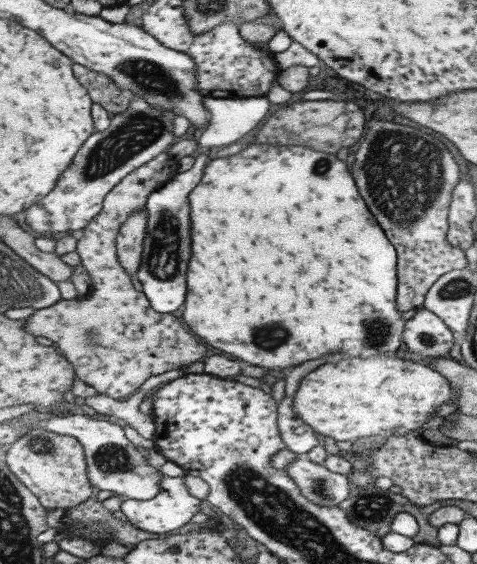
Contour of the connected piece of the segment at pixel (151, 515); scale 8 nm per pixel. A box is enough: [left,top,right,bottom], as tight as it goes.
[120,472,201,537]

